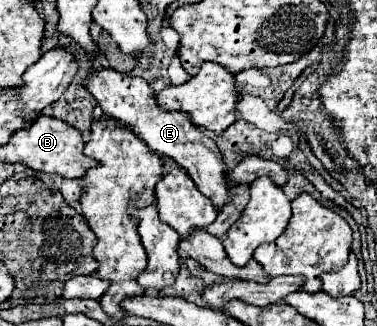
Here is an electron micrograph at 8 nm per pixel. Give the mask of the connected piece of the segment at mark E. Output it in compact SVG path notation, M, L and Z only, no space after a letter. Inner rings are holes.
M103 68L101 72L89 74L83 80L83 86L91 92L91 96L99 102L101 110L131 126L135 134L157 154L173 158L181 168L189 172L193 182L197 184L199 192L203 192L207 198L211 198L213 206L221 210L221 206L227 200L227 180L225 180L225 162L217 150L217 144L207 138L195 124L191 124L189 116L185 112L167 112L159 108L155 102L155 92L149 88L149 84L143 78L131 78L127 74L119 74L111 68Z

